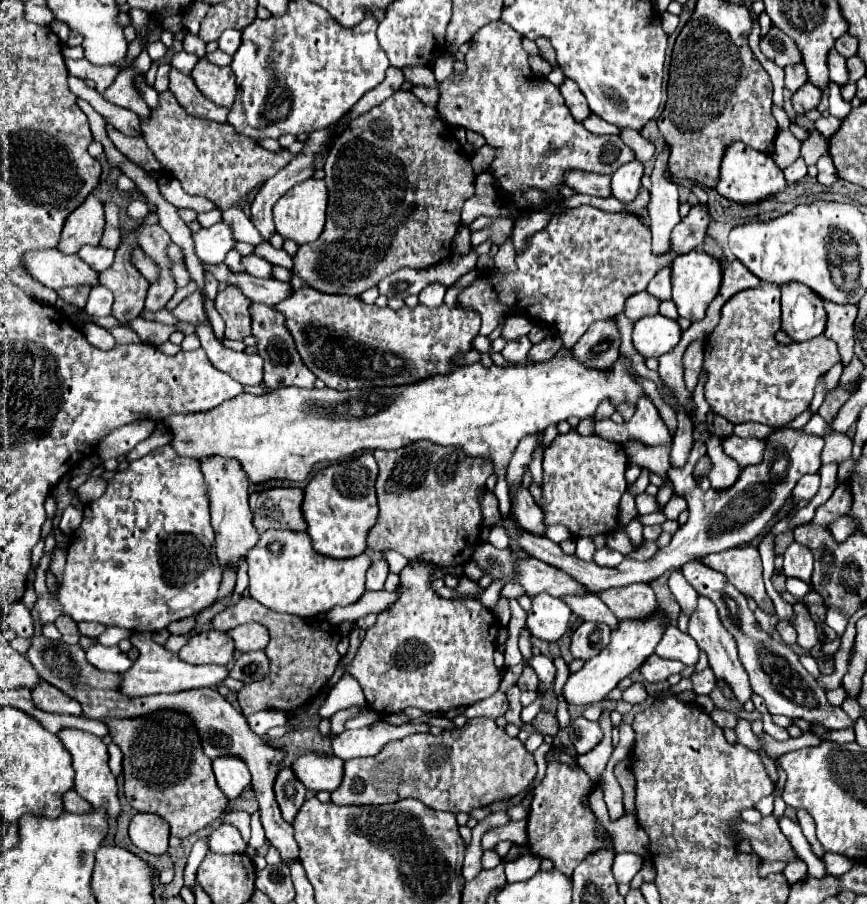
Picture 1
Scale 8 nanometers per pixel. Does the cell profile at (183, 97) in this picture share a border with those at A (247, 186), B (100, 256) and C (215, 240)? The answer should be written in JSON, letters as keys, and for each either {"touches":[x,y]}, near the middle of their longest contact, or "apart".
{"A":{"touches":[191,113]},"B":"apart","C":"apart"}

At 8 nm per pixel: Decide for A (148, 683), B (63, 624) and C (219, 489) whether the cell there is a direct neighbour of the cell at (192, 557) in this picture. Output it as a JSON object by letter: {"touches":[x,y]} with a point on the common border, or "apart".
{"A":{"touches":[140,632]},"B":{"touches":[68,618]},"C":{"touches":[210,516]}}

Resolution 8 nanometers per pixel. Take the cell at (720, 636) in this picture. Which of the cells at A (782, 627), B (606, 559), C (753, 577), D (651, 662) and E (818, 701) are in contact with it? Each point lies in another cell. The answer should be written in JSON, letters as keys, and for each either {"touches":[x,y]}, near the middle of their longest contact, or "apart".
{"A":"apart","B":"apart","C":"apart","D":"apart","E":{"touches":[733,637]}}

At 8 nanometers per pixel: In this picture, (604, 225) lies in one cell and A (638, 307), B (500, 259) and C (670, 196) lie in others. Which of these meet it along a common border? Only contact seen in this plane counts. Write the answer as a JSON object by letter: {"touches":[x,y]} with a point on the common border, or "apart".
{"A":{"touches":[629,297]},"B":{"touches":[509,270]},"C":{"touches":[651,243]}}

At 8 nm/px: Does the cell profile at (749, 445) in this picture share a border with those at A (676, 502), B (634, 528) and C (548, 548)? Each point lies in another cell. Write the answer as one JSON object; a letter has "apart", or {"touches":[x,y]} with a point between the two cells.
{"A":"apart","B":"apart","C":{"touches":[761,458]}}

